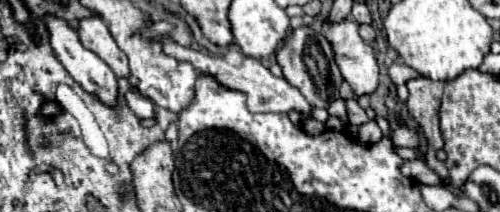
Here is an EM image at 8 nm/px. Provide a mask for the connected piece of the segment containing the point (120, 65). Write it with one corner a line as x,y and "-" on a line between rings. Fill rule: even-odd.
90,16
80,20
78,26
80,42
98,54
118,78
128,78
128,56
118,48
116,40
112,40
112,34
108,32
108,24
100,20
100,16

